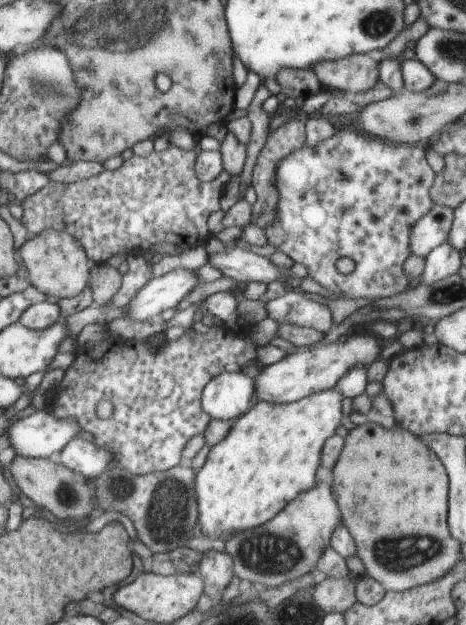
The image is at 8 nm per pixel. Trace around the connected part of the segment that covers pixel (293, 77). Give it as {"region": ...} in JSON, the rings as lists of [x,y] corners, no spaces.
{"region":[[[282,68],[276,74],[275,80],[280,84],[281,92],[288,98],[302,102],[306,98],[312,98],[320,94],[321,88],[324,88],[314,70],[290,70]]]}

